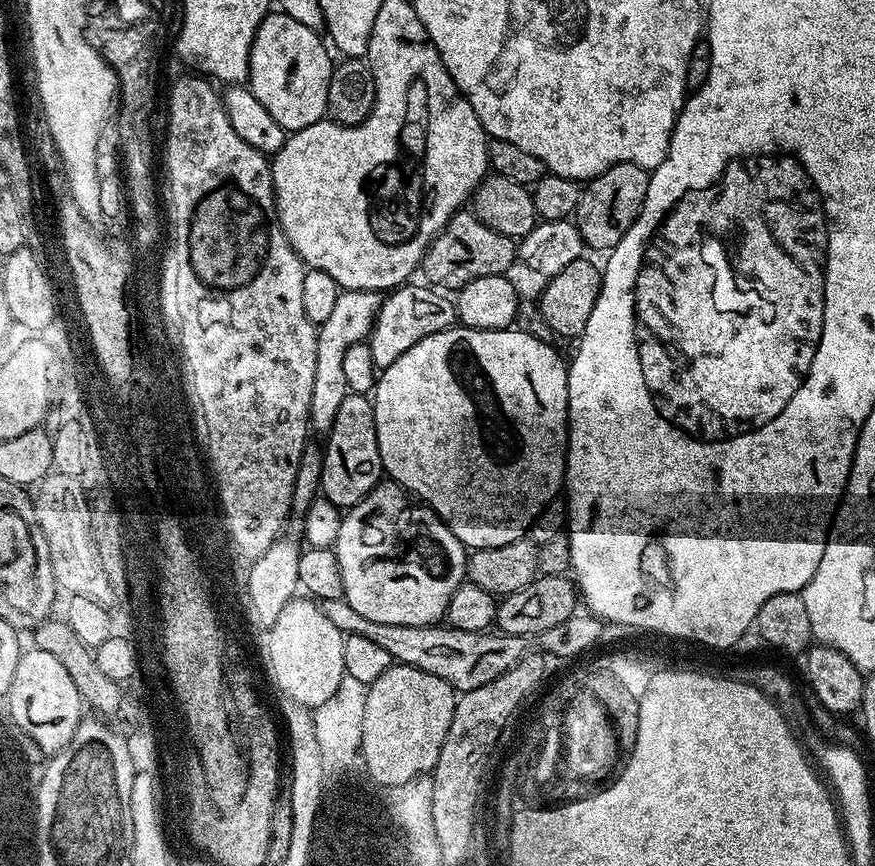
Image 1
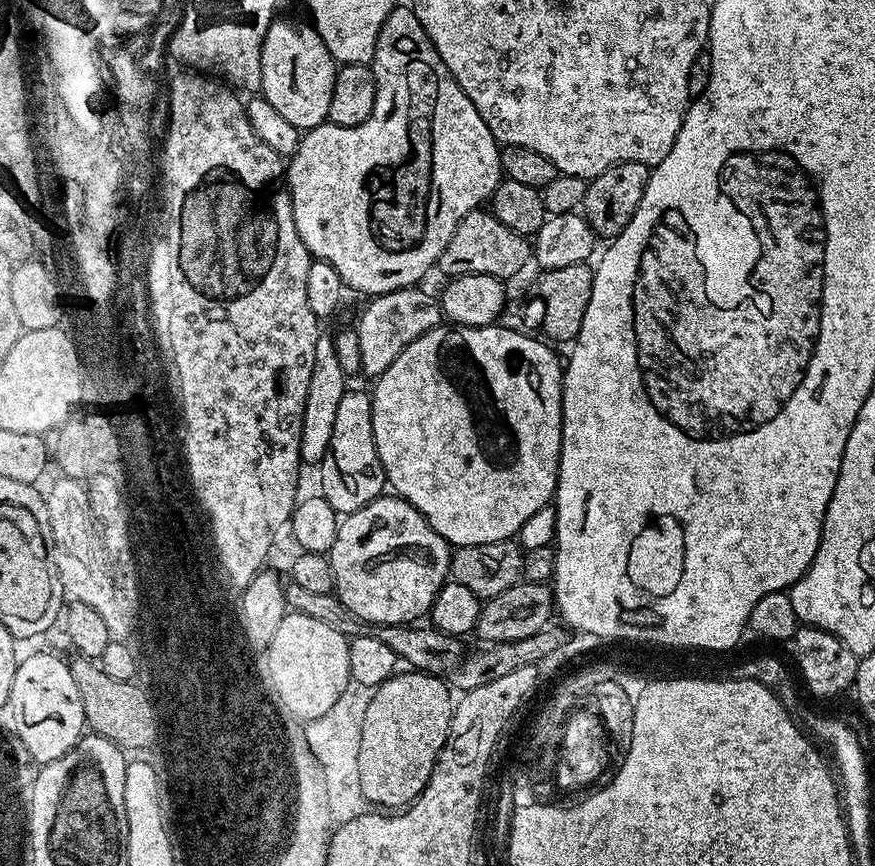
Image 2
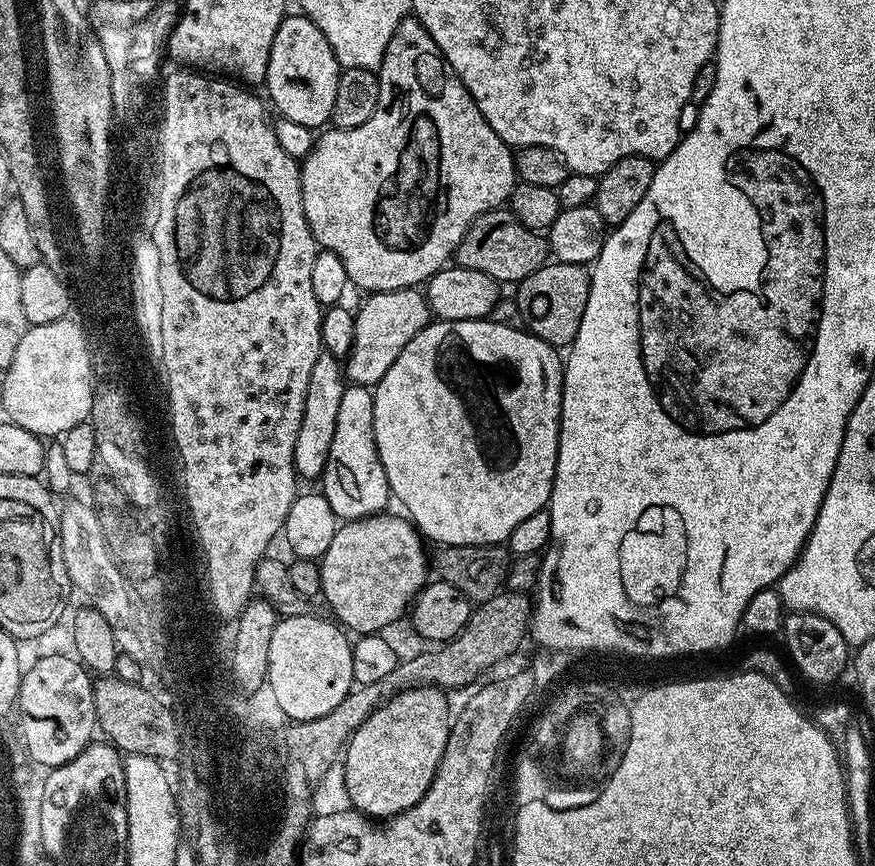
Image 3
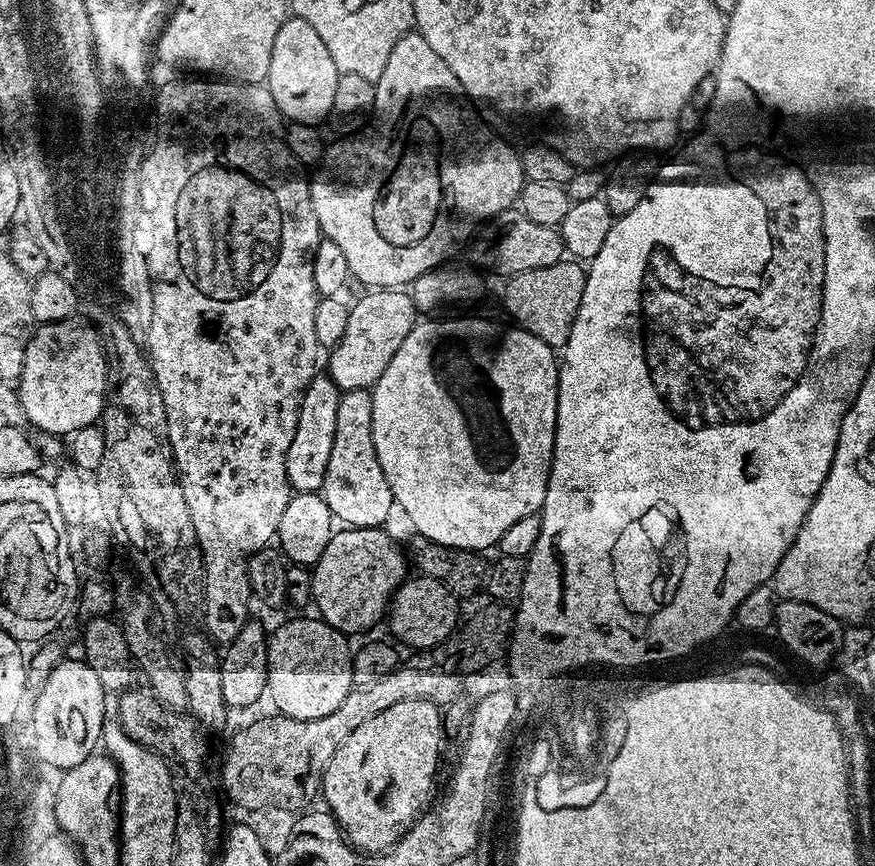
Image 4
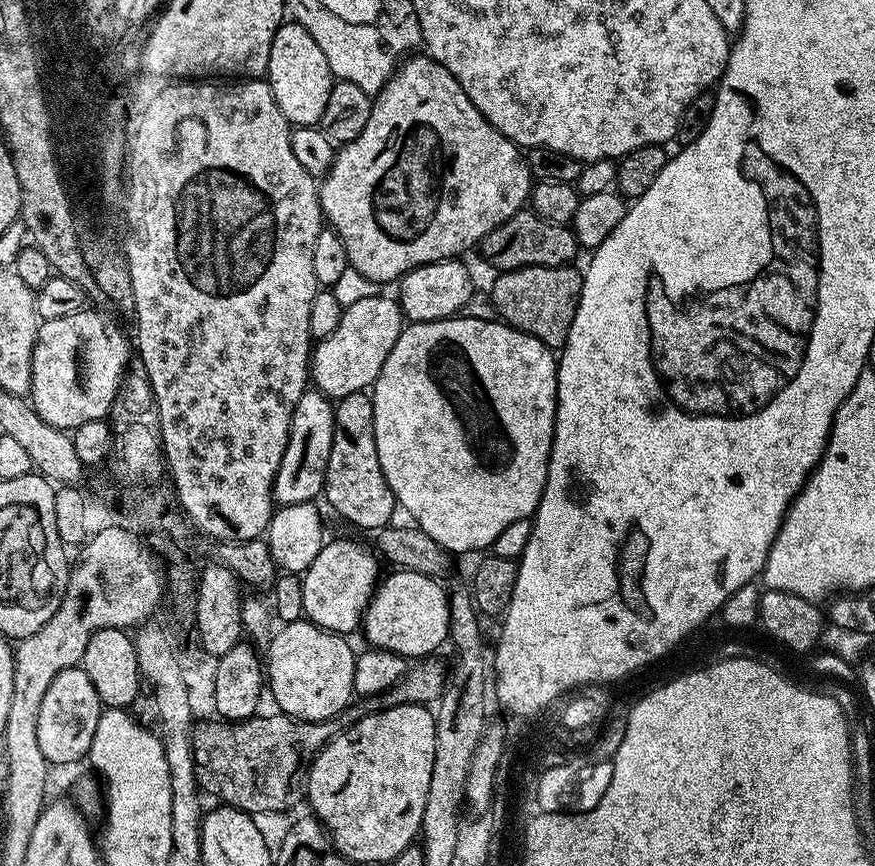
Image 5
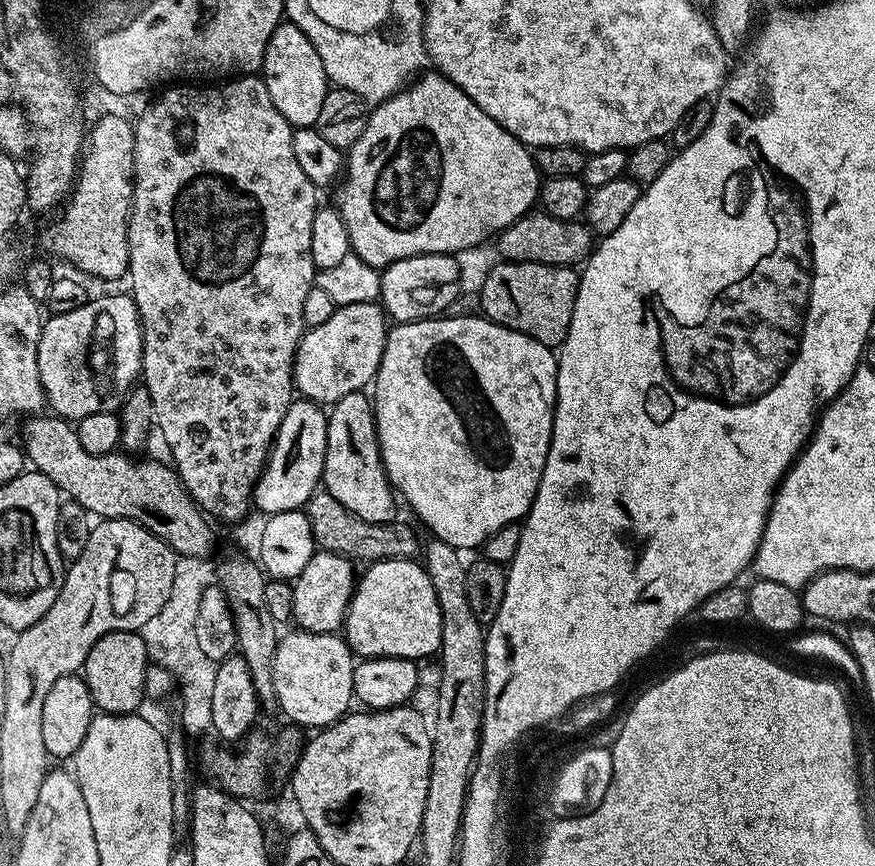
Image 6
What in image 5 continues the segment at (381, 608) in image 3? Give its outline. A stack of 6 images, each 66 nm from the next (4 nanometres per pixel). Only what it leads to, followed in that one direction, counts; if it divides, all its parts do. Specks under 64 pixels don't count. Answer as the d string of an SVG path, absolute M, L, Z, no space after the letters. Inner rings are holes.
M329 539L325 543L318 558L314 558L314 562L310 562L308 569L302 573L302 606L304 616L309 622L337 634L349 634L348 632L354 631L355 628L357 631L361 627L364 612L368 608L368 603L372 601L372 596L376 593L376 585L382 576L381 561L369 545L368 548L356 540Z

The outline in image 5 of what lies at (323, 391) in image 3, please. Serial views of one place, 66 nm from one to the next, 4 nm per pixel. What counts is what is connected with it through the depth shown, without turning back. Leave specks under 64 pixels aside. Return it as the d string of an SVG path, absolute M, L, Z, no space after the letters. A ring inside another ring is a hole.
M319 390L304 392L302 398L298 398L298 406L294 406L286 452L282 454L282 462L274 478L272 494L277 505L307 504L323 493L335 429L336 410L333 401Z

